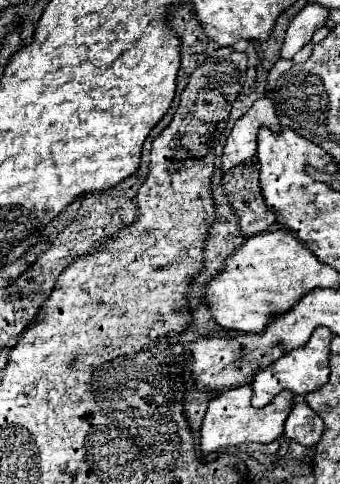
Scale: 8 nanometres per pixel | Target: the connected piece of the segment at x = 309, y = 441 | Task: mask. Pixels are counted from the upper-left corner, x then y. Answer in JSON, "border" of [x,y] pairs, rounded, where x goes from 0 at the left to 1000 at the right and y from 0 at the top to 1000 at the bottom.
{"border":[[[868,833],[844,870],[838,899],[885,919],[926,919],[950,895],[950,866],[897,833]]]}

